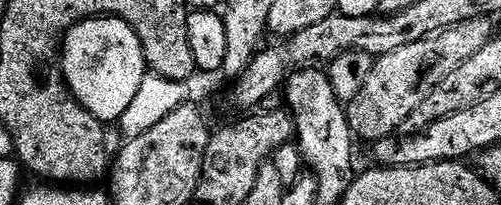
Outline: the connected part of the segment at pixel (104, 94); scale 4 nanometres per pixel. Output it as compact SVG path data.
M91 17L82 20L70 31L66 32L66 38L62 41L62 77L65 86L92 113L97 122L103 125L110 125L113 121L121 120L124 109L132 105L136 93L144 77L148 74L146 58L142 52L140 41L136 33L122 19L113 17Z

